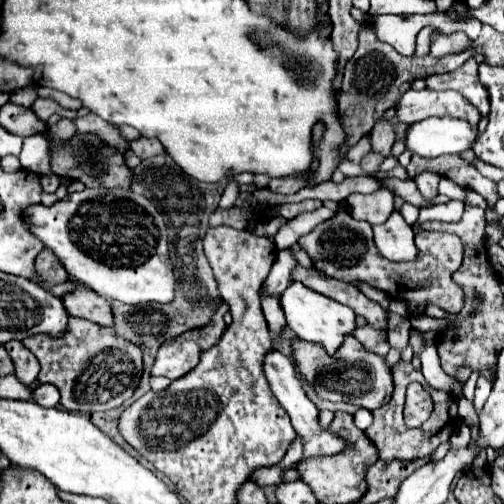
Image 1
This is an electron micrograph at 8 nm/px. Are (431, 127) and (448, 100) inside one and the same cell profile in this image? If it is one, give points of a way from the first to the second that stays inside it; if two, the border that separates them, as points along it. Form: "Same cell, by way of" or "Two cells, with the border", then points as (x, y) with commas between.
Two cells, with the border (410, 125), (415, 124), (416, 122), (421, 122), (422, 120), (431, 117), (452, 117), (467, 120), (473, 127), (477, 127)

